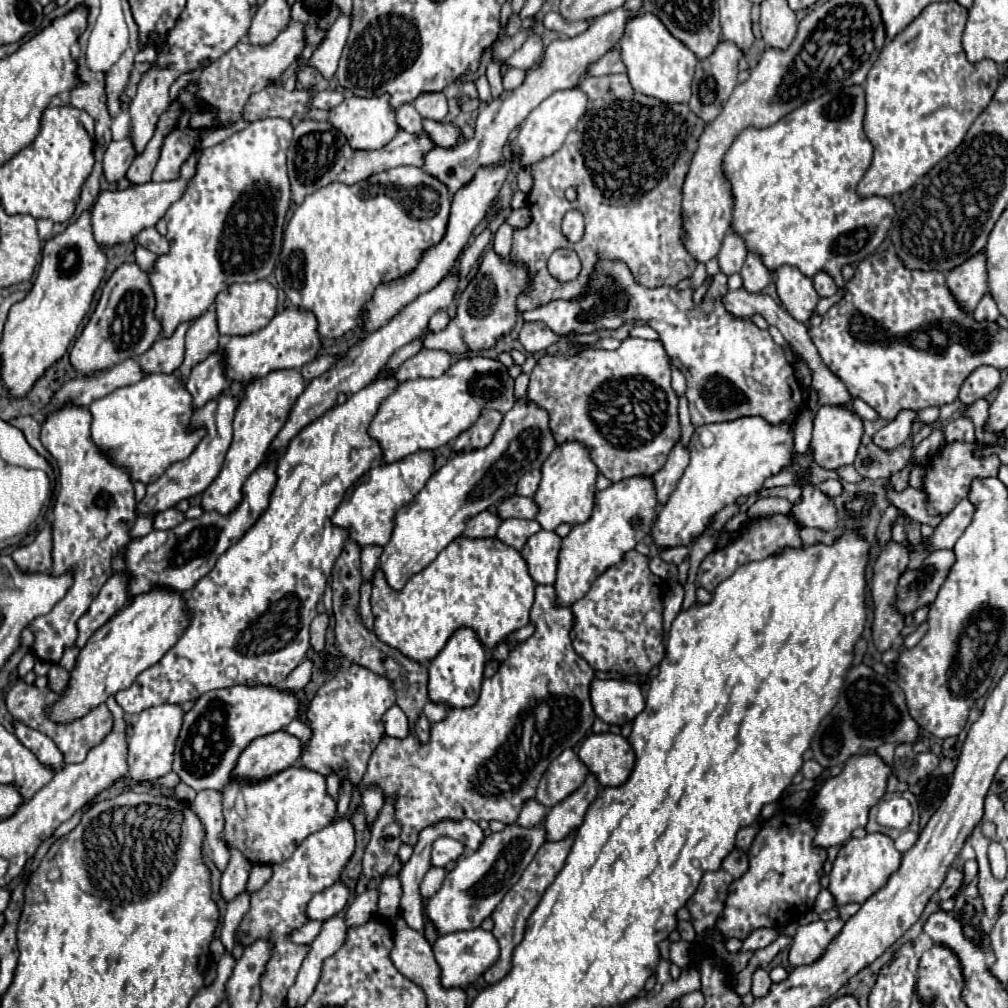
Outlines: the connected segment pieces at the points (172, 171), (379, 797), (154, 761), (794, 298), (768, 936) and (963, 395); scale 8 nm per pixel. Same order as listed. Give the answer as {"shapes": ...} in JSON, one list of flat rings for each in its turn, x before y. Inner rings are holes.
{"shapes":[[[173,130,163,142,159,162,153,170,153,182,177,180,177,176,181,176,181,164,189,160,193,150,195,150,195,140,183,130]],[[367,788,363,792,363,806,365,806,365,816,367,816,367,824,375,820,375,816,379,814,379,810,385,804,385,796,379,788]],[[163,704,155,706,149,710,143,710,139,718,135,718,131,736,129,736,129,772,127,776,135,782,155,782,161,776,171,772,171,762,173,762,173,748,181,730,183,722,183,710,177,704]],[[781,266,777,270,777,296,783,308,803,324,809,324,809,318,815,314,819,296,813,288,811,278,803,276,793,266]],[[759,928,759,930,751,932,751,936,743,942,741,952,749,952,749,950,755,952,755,950,759,950,759,948,765,948,765,946,769,946,771,942,775,942,777,936,779,936,777,928]],[[981,366,969,374,969,378,963,382,959,400,963,404,973,404,987,394,991,394,995,388,999,388,999,370,991,366]]]}

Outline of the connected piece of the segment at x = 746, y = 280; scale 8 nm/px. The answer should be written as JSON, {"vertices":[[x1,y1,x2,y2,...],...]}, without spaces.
{"vertices":[[753,252,747,254,747,260,741,268,741,278,743,278,743,288,747,292,763,292,763,288,771,282,773,274,763,266,761,258]]}

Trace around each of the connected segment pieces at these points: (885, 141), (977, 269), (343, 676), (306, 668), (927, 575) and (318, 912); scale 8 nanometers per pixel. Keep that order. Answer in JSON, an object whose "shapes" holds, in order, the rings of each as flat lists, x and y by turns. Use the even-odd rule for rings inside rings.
{"shapes":[[[957,2,929,4,881,50,865,88,865,134,875,146,873,162,857,184,861,198,893,198,911,190,925,172,953,152,999,86,993,60,971,64,961,46,967,10]],[[977,254,965,264,957,266,947,274,947,288,953,298,965,312,973,314,979,300,987,294,987,270,985,270,985,254]],[[359,664,341,668,317,690,315,698,307,706,311,738,303,744,299,766,321,772,325,778,329,774,337,774,341,780,347,778,349,782,359,784,373,748,377,748,381,736,385,736,381,718,393,704,393,688,383,676,377,676]],[[305,660,301,662,285,680,285,684,281,686,281,690,285,692,299,692,303,690,303,686,309,682,309,676,311,676,311,662]],[[933,550,921,564,921,570,907,570,899,578,897,610,909,614,933,602,941,584,949,578,949,568,953,568,953,550]],[[335,882,333,886,313,896,313,900,307,906,309,920,327,920,339,914,347,906,349,896,351,896,351,890,343,882]]]}

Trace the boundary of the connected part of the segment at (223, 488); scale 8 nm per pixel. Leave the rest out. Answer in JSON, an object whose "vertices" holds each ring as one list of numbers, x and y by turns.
{"vertices":[[275,370,263,378,257,378,245,388,243,400,233,420,233,442,227,450,225,464,219,476,201,496,199,506,205,512,219,512,221,516,225,516,239,506,239,502,243,500,241,488,247,476,265,460,269,444,275,440,277,432,285,426,285,420,289,418,289,412,293,410,293,404,297,402,297,396,301,396,303,390,305,390,305,380,299,374,299,370]]}

